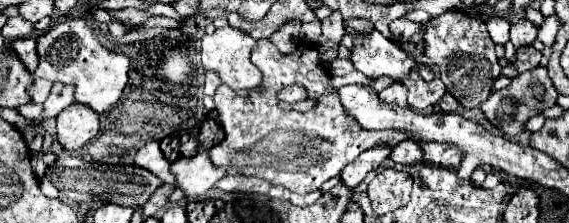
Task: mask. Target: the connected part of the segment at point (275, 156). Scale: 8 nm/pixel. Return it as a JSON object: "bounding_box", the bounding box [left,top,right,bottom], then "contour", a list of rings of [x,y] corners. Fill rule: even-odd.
{"bounding_box":[210,38,406,192],"contour":[[[260,38],[256,42],[256,48],[252,50],[252,58],[254,58],[254,66],[262,72],[262,84],[252,88],[252,90],[232,90],[230,86],[220,84],[216,94],[214,94],[214,102],[216,102],[216,110],[220,114],[220,122],[222,128],[226,132],[226,138],[210,148],[210,158],[216,166],[224,166],[228,170],[228,174],[248,174],[248,176],[258,176],[268,180],[270,184],[280,184],[292,192],[310,192],[320,188],[326,180],[330,180],[332,176],[338,176],[340,170],[348,164],[354,162],[364,150],[376,146],[378,144],[388,144],[388,146],[396,146],[398,142],[406,140],[404,132],[394,132],[394,130],[364,130],[358,126],[358,122],[348,114],[348,110],[344,110],[344,106],[340,106],[340,96],[336,90],[330,88],[330,74],[326,72],[326,68],[320,62],[320,52],[316,46],[312,44],[298,44],[298,48],[290,54],[282,54],[272,40],[268,38]],[[290,84],[300,84],[306,86],[308,90],[308,98],[316,100],[318,104],[308,110],[308,112],[298,112],[298,110],[282,110],[278,106],[278,94],[284,86]]]}

